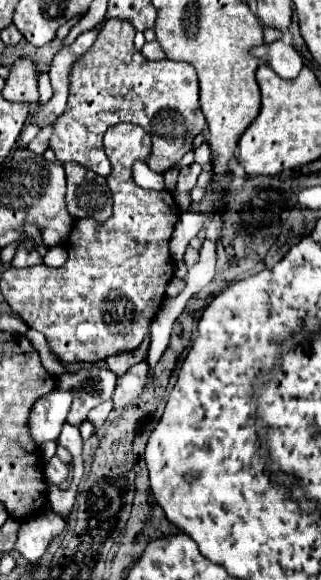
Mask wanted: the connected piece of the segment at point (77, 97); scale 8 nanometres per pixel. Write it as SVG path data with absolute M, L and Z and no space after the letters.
M109 18L97 34L93 46L81 54L69 74L69 100L67 110L55 120L55 130L49 138L49 148L59 162L77 162L99 176L109 176L111 164L103 150L103 134L107 128L119 122L131 122L141 126L151 136L151 156L147 166L159 174L167 172L175 162L179 162L189 150L193 150L193 140L205 128L205 116L199 106L199 82L195 68L185 62L171 60L145 60L141 52L133 46L135 28L125 20Z

